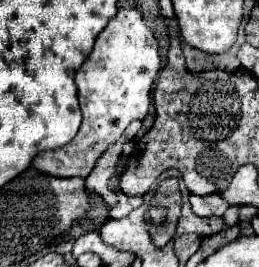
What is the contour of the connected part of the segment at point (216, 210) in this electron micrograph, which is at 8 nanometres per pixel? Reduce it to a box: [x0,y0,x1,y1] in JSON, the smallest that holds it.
[190,194,228,216]

